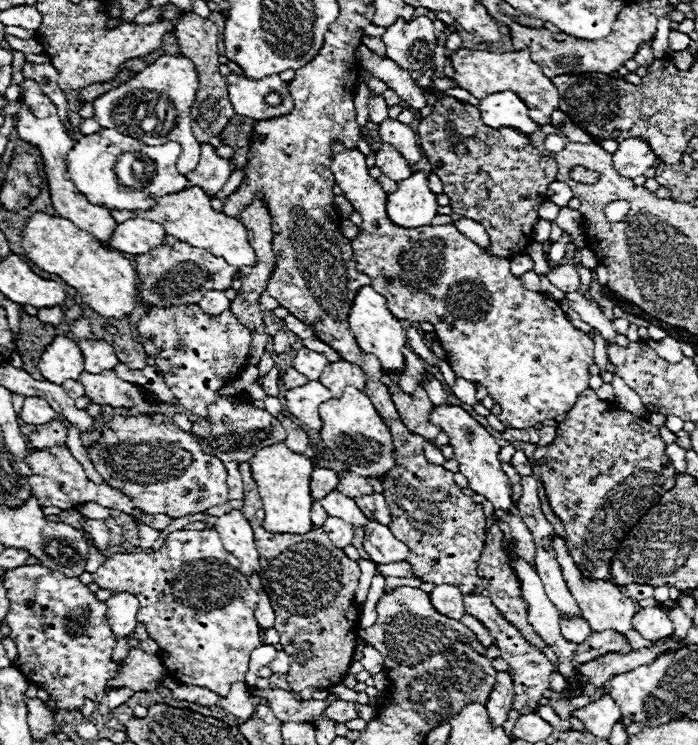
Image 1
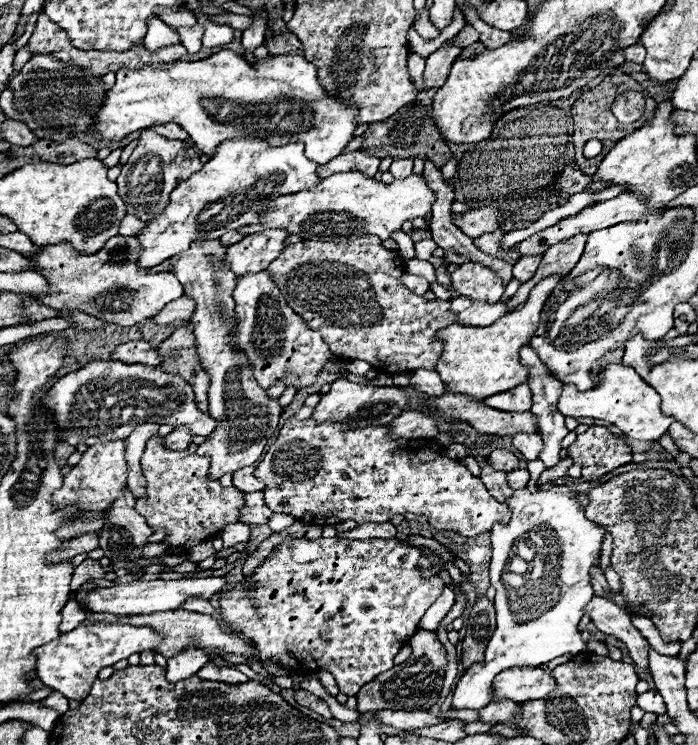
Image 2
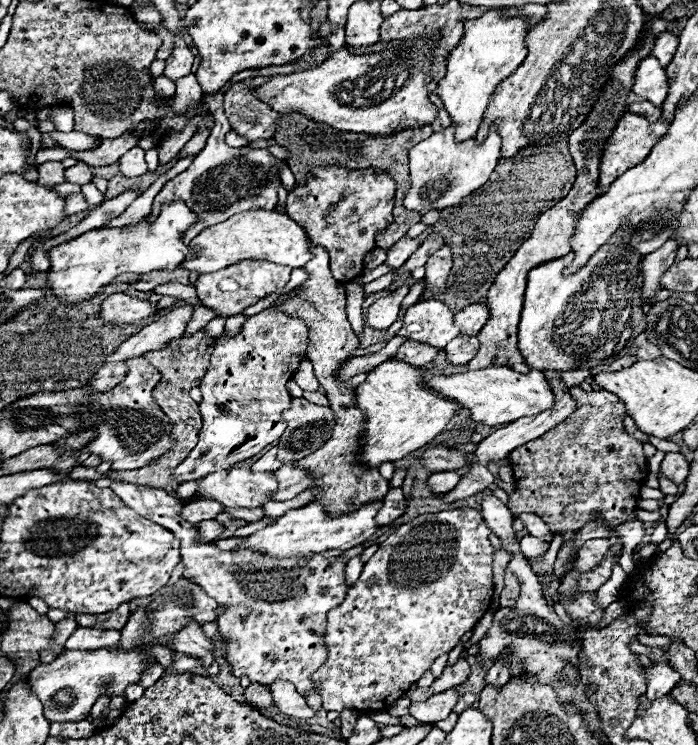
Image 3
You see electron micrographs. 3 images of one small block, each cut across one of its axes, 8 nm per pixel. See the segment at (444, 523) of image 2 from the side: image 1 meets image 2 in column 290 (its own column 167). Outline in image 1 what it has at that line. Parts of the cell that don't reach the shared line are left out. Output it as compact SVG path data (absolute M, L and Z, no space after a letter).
M116 414L102 426L96 444L104 446L86 446L96 472L110 488L132 496L136 508L146 514L180 518L230 500L224 464L216 456L204 454L198 440L164 414L138 414L128 418Z

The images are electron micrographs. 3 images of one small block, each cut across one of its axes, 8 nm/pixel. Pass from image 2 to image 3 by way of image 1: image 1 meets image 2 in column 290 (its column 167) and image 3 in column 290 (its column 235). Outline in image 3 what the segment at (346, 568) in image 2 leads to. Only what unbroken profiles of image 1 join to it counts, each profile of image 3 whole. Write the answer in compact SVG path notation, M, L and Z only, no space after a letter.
M112 482L110 486L132 510L136 510L140 516L168 528L176 534L178 540L182 540L182 564L184 564L184 576L192 578L196 584L200 584L208 596L212 596L224 610L220 612L216 624L222 634L220 646L224 652L224 658L228 660L232 674L242 678L250 676L250 682L260 684L274 684L276 680L286 680L296 686L296 692L316 694L316 684L312 682L312 674L326 662L328 650L324 646L324 634L328 626L326 614L340 606L348 594L346 586L346 560L344 556L332 556L322 558L320 554L312 554L308 560L302 558L272 558L268 554L262 554L254 548L242 548L242 550L220 550L212 542L198 542L198 524L190 524L182 520L182 508L184 502L174 498L170 492L164 492L164 498L156 498L156 492L144 492L142 486L132 486L124 482Z

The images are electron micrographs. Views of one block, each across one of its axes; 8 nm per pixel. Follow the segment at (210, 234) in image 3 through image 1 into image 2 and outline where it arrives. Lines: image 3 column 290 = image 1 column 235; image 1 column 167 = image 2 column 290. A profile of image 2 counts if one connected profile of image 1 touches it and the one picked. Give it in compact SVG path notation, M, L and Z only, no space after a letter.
M340 172L324 178L318 186L300 190L296 194L272 200L274 210L266 212L262 222L240 228L242 234L256 234L268 228L286 228L290 234L300 234L306 240L354 240L356 236L376 236L380 240L392 238L406 220L426 218L436 200L424 176L410 174L408 178L384 184L368 178L362 172Z

